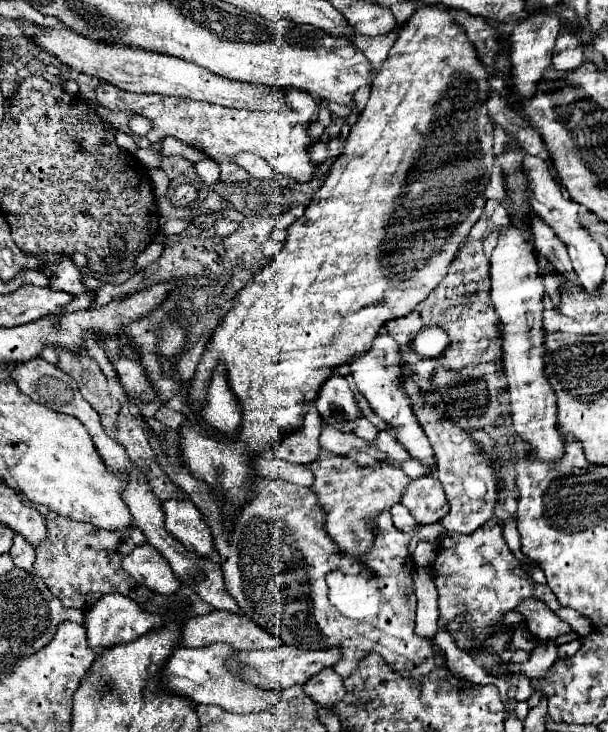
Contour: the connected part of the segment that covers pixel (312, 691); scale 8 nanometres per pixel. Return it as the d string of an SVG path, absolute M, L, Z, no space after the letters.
M322 670L320 674L316 674L312 680L304 684L304 692L314 702L332 708L336 706L336 702L340 702L340 698L344 698L346 688L342 678L334 670Z

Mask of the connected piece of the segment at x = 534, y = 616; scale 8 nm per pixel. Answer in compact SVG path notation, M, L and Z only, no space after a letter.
M534 598L524 600L518 608L520 614L528 618L528 630L538 638L538 640L550 640L558 638L560 634L568 634L572 628L560 620L544 602L538 602Z

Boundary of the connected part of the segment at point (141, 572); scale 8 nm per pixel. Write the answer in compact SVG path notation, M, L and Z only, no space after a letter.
M150 544L136 546L122 562L122 568L146 588L172 596L180 590L180 580L174 576L168 560Z

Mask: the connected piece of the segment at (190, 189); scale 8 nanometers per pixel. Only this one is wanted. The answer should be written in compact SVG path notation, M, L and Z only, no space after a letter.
M182 184L176 188L176 192L170 196L170 200L176 208L186 208L196 200L196 196L198 196L198 192L192 184Z

